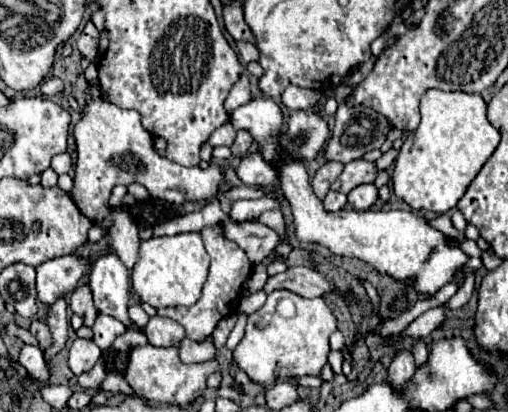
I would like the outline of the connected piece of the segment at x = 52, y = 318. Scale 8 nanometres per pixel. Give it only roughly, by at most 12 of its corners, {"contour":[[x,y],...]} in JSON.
{"contour":[[57,299],[47,311],[53,337],[45,349],[45,363],[59,353],[69,339],[67,303]]}

